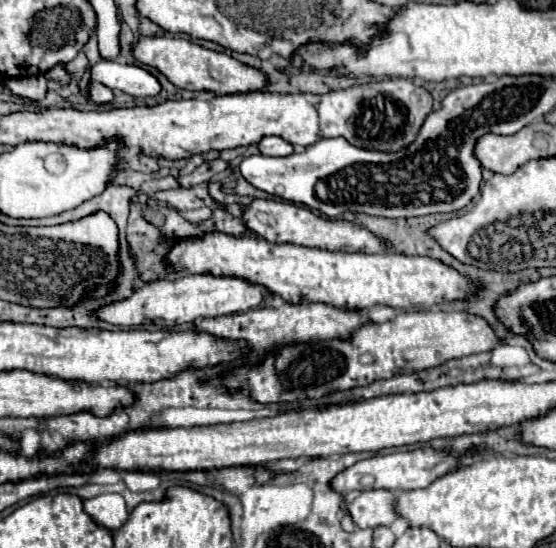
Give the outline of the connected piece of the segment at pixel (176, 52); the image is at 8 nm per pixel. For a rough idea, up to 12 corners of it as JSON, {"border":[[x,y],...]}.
{"border":[[143,36],[131,56],[183,90],[245,94],[267,78],[185,38]]}

